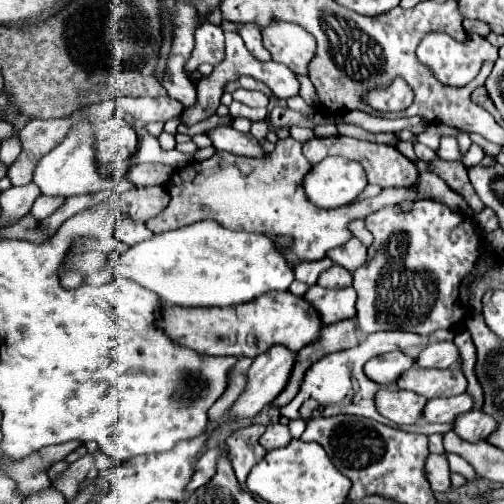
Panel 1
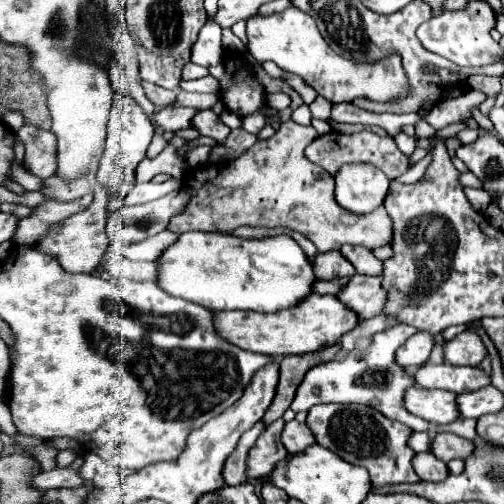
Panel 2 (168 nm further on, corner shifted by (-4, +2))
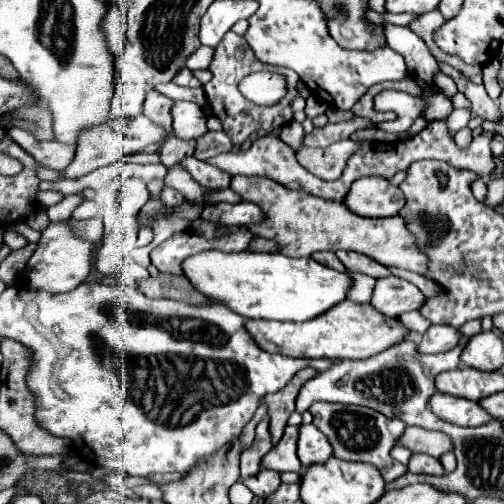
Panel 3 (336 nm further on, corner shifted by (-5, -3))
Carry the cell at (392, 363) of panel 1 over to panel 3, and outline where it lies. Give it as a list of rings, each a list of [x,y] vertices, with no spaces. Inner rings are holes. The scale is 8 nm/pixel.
[[[432,325],[424,333],[418,349],[420,353],[442,353],[456,347],[460,339],[462,339],[462,333],[458,329],[450,325]]]

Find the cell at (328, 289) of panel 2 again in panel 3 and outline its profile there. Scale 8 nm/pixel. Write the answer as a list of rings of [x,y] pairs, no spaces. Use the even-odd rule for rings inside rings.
[[[360,273],[352,275],[352,279],[354,279],[354,285],[348,291],[348,299],[350,301],[370,301],[376,279],[372,279],[370,275],[360,275]]]

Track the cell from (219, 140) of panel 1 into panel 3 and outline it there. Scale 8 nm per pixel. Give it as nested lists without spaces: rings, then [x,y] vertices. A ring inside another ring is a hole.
[[[176,101],[172,107],[172,119],[174,135],[180,139],[198,139],[208,131],[206,117],[196,103]]]

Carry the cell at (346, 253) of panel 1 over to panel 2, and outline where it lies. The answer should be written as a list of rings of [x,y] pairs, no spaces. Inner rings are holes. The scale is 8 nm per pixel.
[[[345,244],[345,246],[341,248],[341,254],[355,266],[355,270],[357,270],[359,274],[377,276],[377,274],[381,274],[381,270],[383,270],[383,262],[377,260],[375,254],[373,254],[369,248]]]

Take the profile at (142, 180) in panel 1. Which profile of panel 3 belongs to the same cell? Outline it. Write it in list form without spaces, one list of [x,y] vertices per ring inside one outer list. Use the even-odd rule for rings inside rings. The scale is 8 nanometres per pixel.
[[[166,187],[166,189],[162,191],[162,199],[164,199],[164,203],[170,205],[170,207],[176,207],[176,205],[184,203],[184,197],[182,197],[178,191],[170,189],[170,187]]]

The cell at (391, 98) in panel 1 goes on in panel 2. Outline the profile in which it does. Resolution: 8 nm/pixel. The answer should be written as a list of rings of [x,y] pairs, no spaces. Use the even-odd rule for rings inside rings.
[[[289,6],[283,14],[273,16],[253,16],[247,20],[247,36],[249,36],[249,52],[259,60],[273,60],[281,70],[297,72],[305,78],[309,86],[313,86],[321,96],[331,102],[351,102],[355,98],[369,98],[373,102],[391,102],[397,98],[405,98],[409,94],[407,74],[401,66],[399,56],[389,56],[375,64],[351,64],[337,56],[323,36],[319,34],[315,20],[305,12]]]

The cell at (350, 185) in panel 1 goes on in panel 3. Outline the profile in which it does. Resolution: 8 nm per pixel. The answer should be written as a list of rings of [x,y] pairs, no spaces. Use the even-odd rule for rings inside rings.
[[[360,177],[352,183],[344,203],[362,217],[394,217],[406,205],[406,197],[388,179]]]

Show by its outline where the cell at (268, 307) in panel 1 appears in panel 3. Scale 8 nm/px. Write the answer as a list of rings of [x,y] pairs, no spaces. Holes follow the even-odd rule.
[[[344,301],[344,305],[336,305],[332,313],[324,313],[324,317],[316,317],[316,321],[306,321],[304,325],[280,323],[280,321],[246,321],[248,331],[256,341],[260,341],[262,349],[272,353],[284,353],[290,357],[302,359],[368,359],[386,351],[392,345],[402,343],[408,337],[408,329],[396,317],[384,317],[370,303],[352,303]]]

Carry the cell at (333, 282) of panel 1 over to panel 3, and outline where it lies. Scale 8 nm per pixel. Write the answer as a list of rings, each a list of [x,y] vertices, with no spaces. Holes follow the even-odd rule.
[[[318,251],[312,255],[314,261],[318,261],[320,265],[326,265],[326,267],[332,267],[332,269],[338,269],[338,271],[346,271],[344,265],[340,263],[340,259],[332,253],[332,251]]]

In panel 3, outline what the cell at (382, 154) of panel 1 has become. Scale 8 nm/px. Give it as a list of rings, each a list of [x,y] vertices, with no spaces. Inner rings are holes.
[[[352,139],[332,143],[326,149],[298,149],[296,159],[308,169],[312,175],[320,179],[336,179],[344,171],[344,165],[348,157],[358,149],[360,145]]]

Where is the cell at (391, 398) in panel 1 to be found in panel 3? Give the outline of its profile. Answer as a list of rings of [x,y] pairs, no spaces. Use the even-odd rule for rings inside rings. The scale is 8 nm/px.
[[[434,393],[430,405],[438,417],[444,417],[444,421],[456,423],[460,427],[478,427],[492,421],[492,415],[484,411],[478,401],[460,399],[448,393]]]

